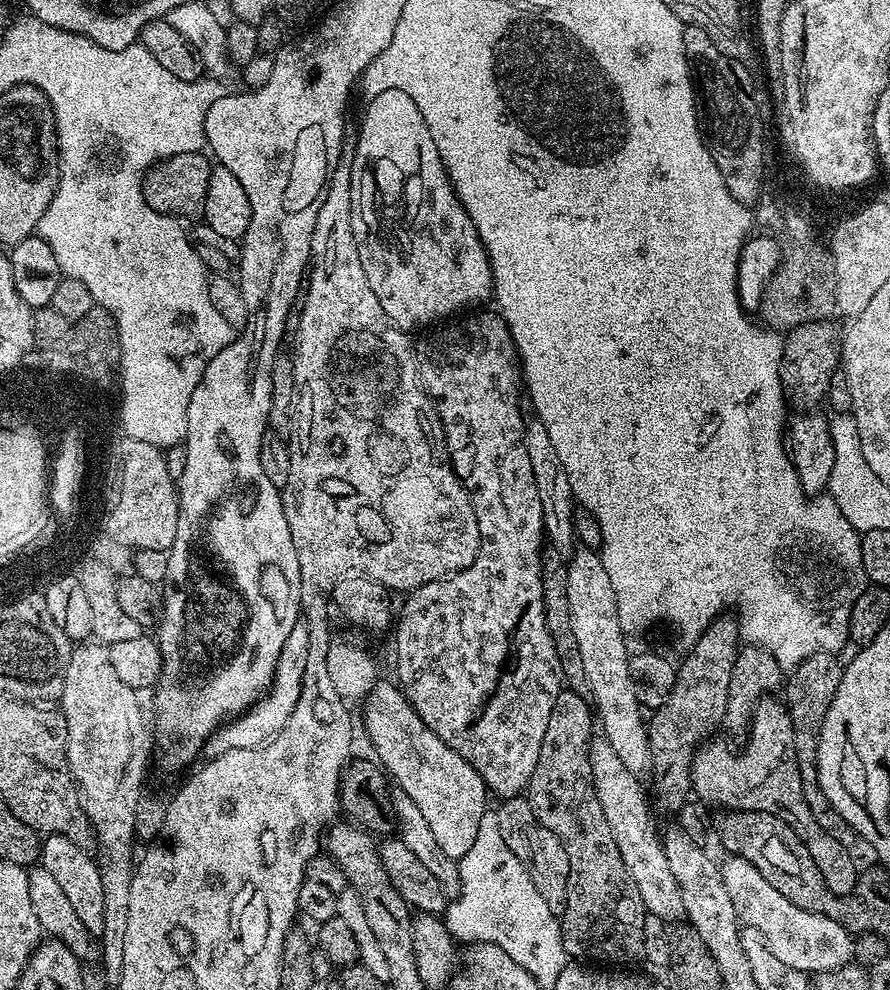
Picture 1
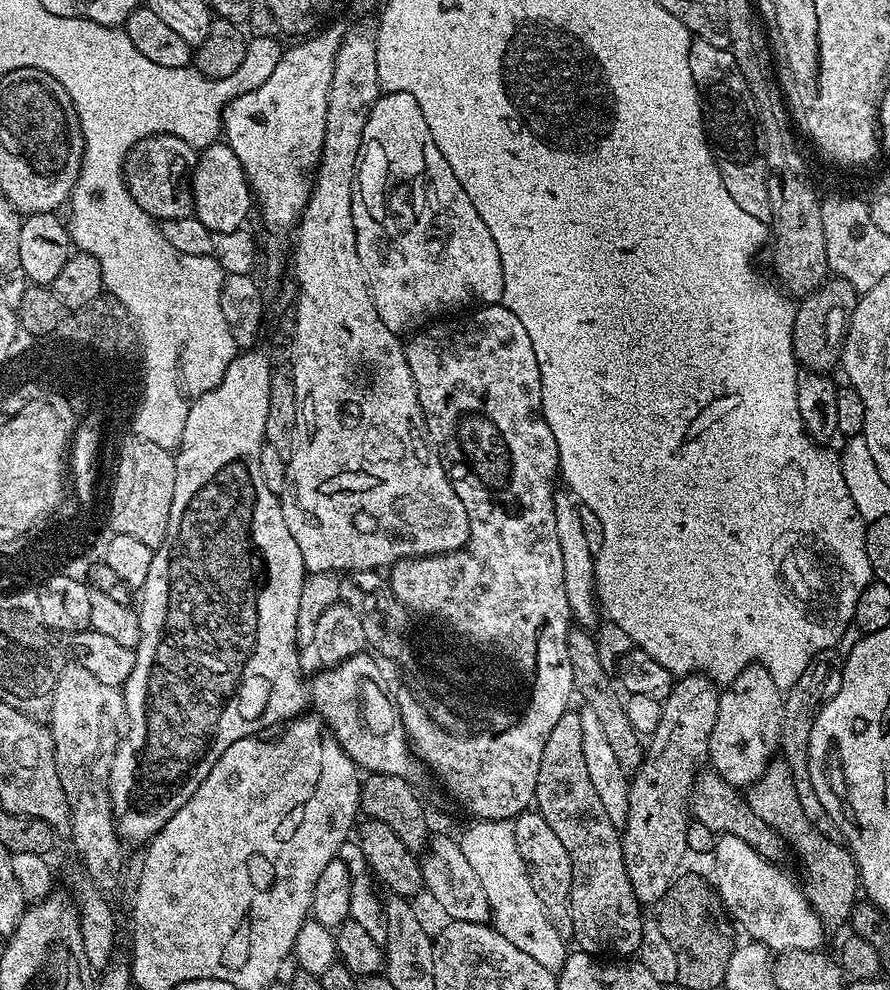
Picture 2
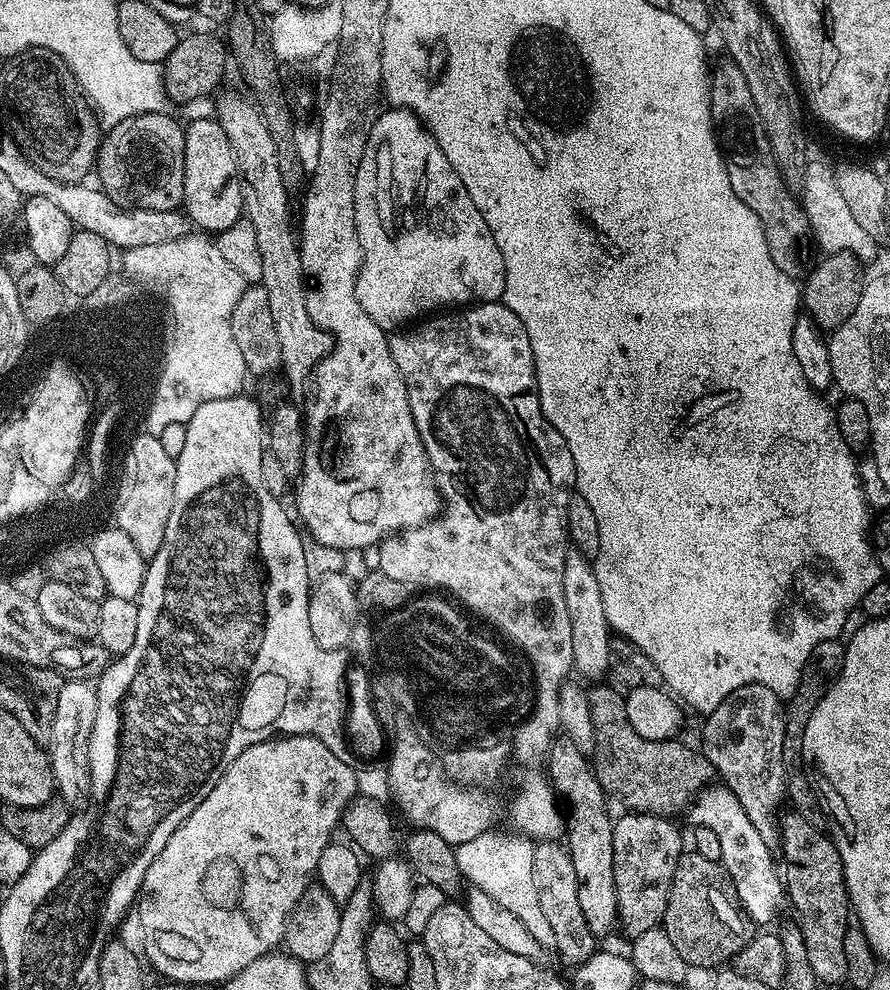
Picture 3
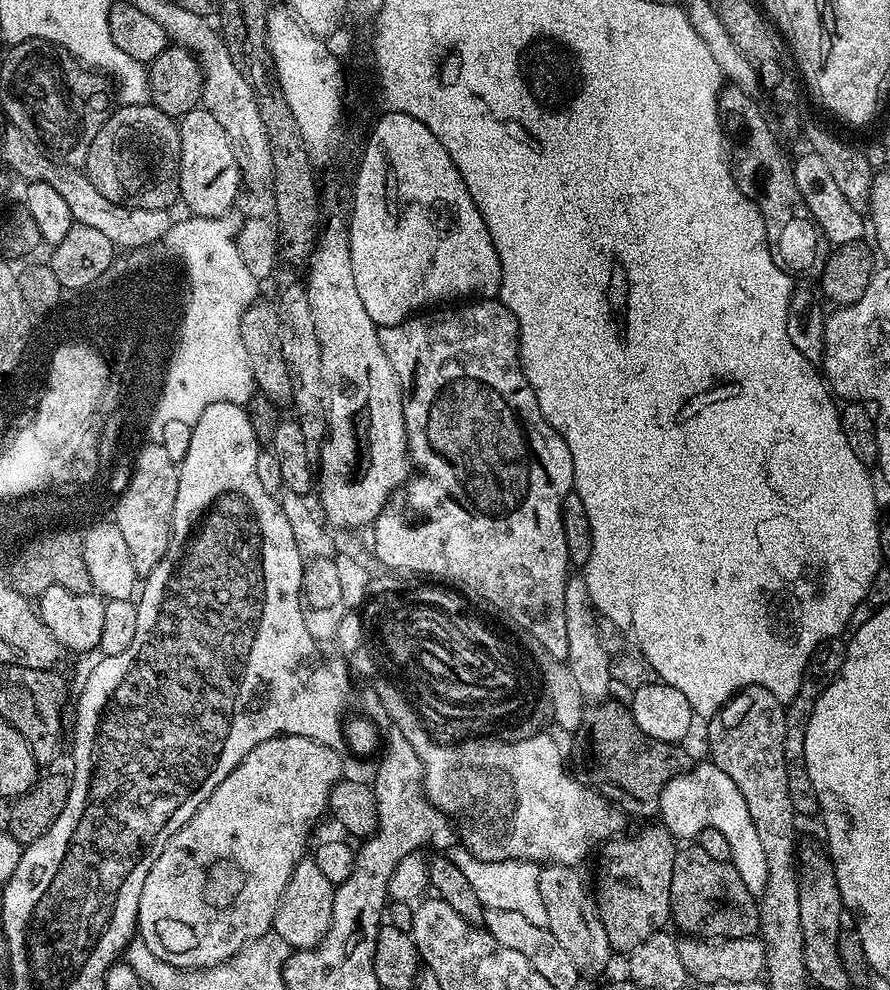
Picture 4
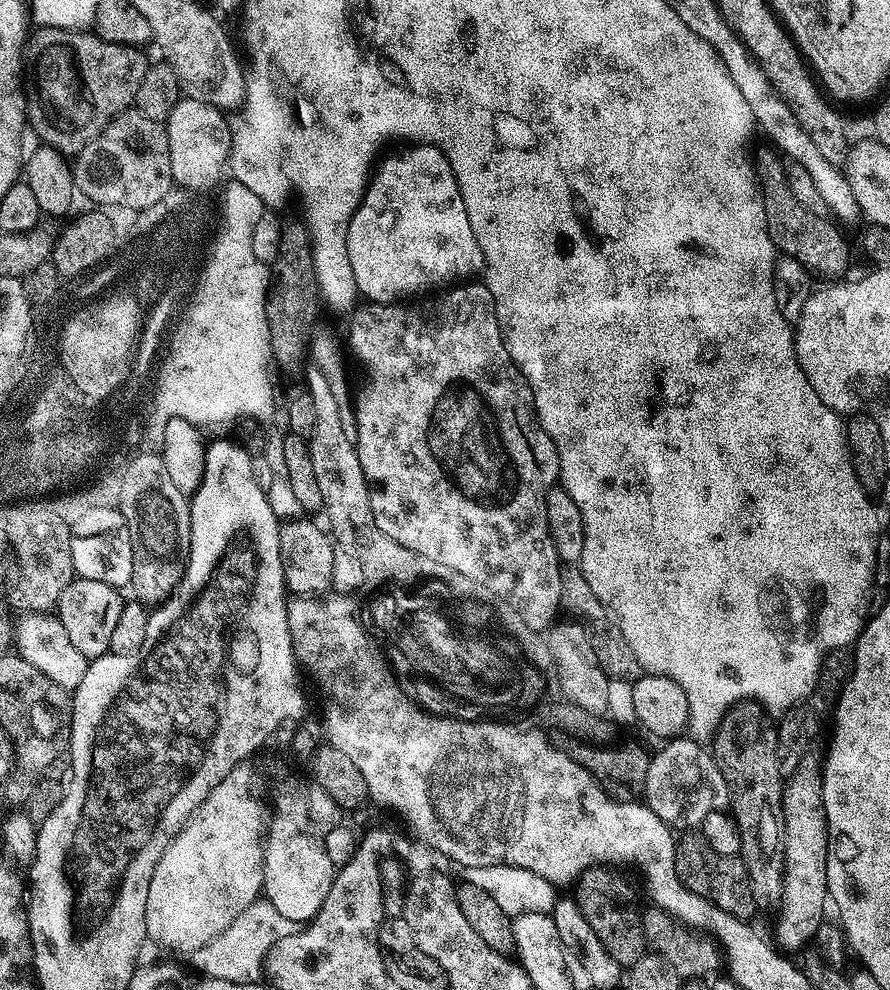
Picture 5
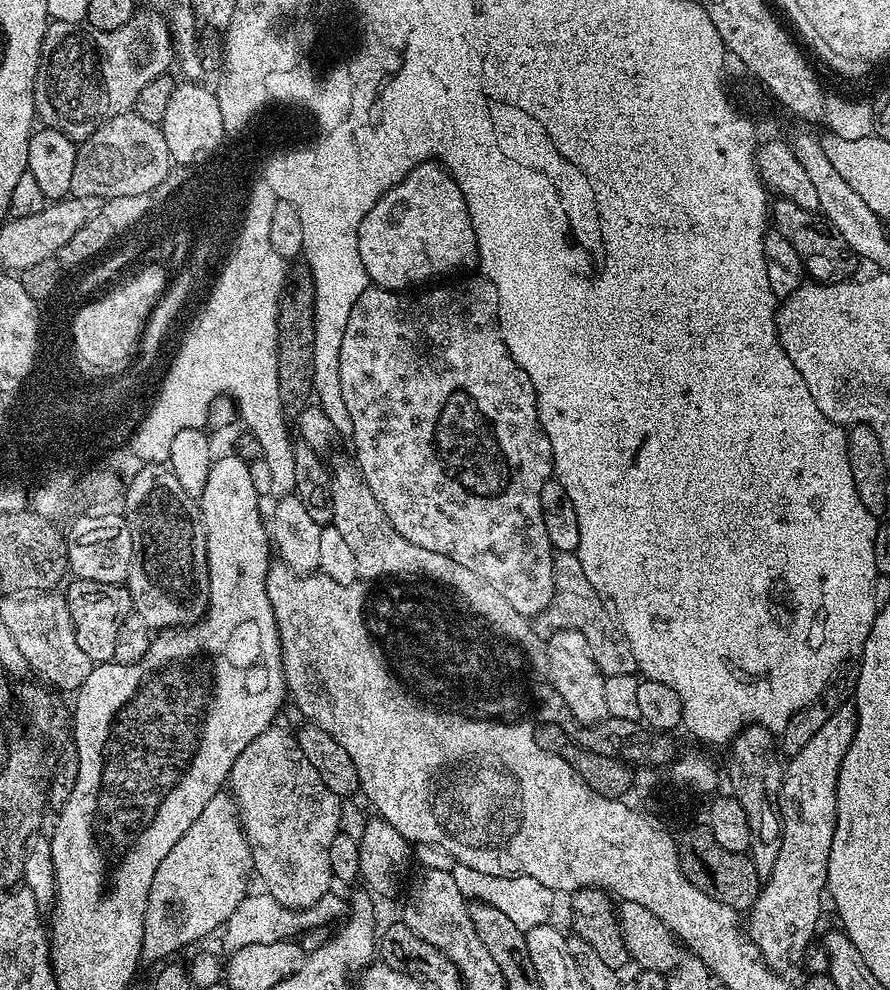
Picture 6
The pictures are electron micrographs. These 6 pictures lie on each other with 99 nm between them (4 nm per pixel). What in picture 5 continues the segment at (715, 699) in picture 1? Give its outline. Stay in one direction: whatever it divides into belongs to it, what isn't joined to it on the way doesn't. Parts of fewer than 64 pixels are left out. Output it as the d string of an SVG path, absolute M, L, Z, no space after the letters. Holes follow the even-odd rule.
M612 866L587 868L575 881L574 899L610 956L621 966L627 966L646 955L645 921L635 898L631 896L631 882L616 871L620 870Z

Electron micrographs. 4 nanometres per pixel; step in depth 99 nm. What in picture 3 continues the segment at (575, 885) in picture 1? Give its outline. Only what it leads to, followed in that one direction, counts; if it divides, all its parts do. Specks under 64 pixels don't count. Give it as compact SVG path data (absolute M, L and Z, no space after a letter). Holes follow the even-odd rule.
M567 738L557 739L549 748L546 776L557 797L564 799L565 796L568 799L566 849L577 875L579 905L593 935L603 938L617 931L620 918L618 894L614 886L614 820L608 817L609 797L597 780L589 757L584 756L582 750L578 750L578 746L574 746L574 742Z

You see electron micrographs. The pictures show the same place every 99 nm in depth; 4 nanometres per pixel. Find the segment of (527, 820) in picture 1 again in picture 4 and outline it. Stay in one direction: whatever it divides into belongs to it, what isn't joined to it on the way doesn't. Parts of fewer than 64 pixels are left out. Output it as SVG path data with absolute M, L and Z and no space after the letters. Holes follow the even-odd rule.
M566 864L543 865L538 874L538 890L546 905L546 922L551 934L567 950L581 973L598 974L607 966L614 950L576 871L575 867Z

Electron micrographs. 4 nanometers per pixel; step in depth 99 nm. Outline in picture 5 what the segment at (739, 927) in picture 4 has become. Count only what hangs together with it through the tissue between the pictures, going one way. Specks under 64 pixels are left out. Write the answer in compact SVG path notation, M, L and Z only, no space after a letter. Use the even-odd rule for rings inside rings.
M684 834L676 846L676 873L681 883L694 894L717 904L723 912L737 916L740 920L751 921L758 912L754 894L750 890L750 878L739 856L719 856L699 834Z

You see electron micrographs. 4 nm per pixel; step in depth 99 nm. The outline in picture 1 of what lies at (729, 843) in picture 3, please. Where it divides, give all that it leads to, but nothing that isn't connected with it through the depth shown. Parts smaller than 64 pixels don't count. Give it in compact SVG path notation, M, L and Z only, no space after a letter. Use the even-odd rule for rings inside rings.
M729 855L727 859L720 864L720 873L722 882L726 882L726 891L730 893L730 902L734 902L736 919L745 928L759 930L770 950L774 950L774 955L786 962L786 966L794 966L794 970L799 972L815 974L838 970L853 963L853 933L822 914L794 906L794 902L790 902L786 894L774 890L774 886L770 886L770 882L766 882L766 878L758 874L758 869L746 862L746 858Z

